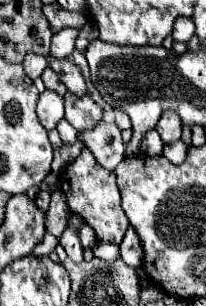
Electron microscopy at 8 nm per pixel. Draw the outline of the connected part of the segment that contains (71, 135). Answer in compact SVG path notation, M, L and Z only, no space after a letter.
M65 119L61 123L58 123L57 131L59 131L63 143L75 143L77 141L77 129L71 123L67 123Z

